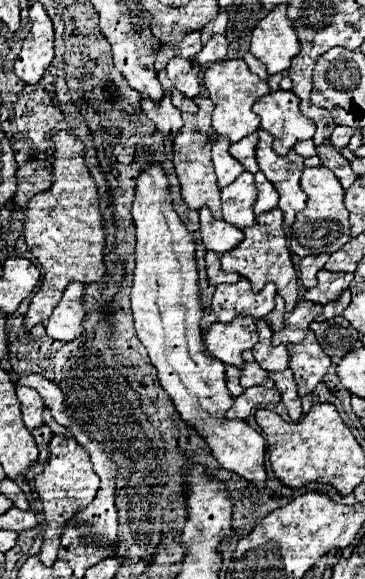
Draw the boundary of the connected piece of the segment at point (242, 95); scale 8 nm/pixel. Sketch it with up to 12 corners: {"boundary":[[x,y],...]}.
{"boundary":[[244,60],[204,72],[212,128],[234,144],[260,128],[252,104],[266,80]]}

